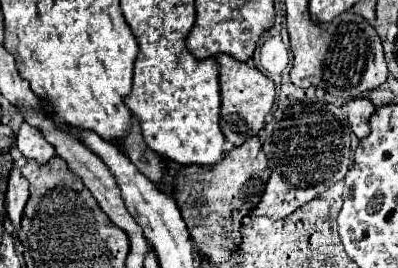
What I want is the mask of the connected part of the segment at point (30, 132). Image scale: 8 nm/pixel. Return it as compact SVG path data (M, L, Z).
M23 122L17 132L17 148L25 158L33 158L39 164L49 162L55 156L55 146L47 142L39 128L29 126L27 122Z

